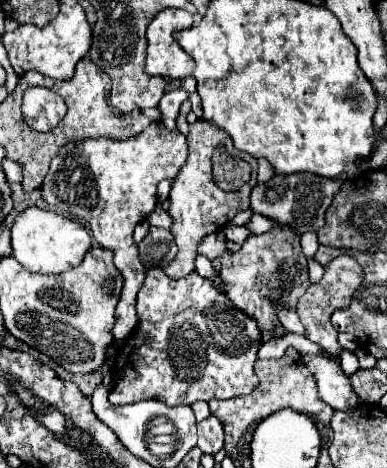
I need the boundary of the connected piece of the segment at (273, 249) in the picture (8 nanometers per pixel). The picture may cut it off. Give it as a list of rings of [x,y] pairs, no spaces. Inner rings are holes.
[[[274,227],[268,233],[248,237],[240,251],[230,253],[226,249],[224,233],[216,231],[200,239],[198,253],[206,255],[208,259],[220,259],[220,277],[224,281],[224,293],[236,307],[242,309],[246,315],[254,317],[262,331],[270,331],[272,335],[282,337],[286,331],[276,317],[272,299],[280,301],[284,307],[296,307],[296,301],[310,285],[306,257],[300,247],[300,237],[302,235],[296,235],[296,231],[288,231],[288,227],[284,227],[284,231],[280,231],[280,227]]]

